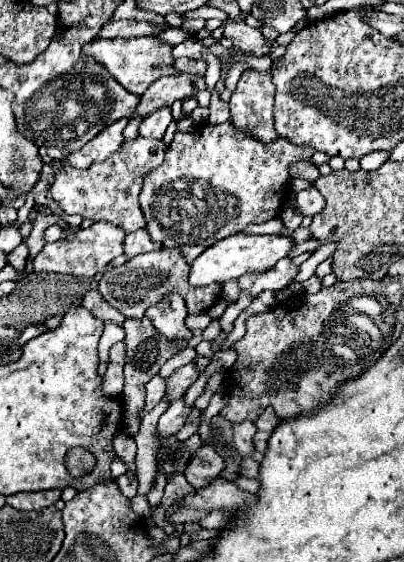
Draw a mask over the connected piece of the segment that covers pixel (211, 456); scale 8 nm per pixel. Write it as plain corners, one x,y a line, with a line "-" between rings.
204,445
188,465
186,479
194,489
204,489
208,483
212,483
224,469
224,461
220,461
220,455
212,451
208,445

